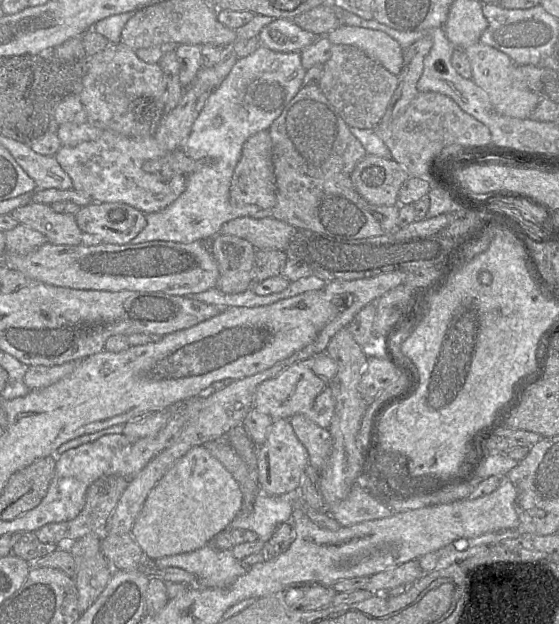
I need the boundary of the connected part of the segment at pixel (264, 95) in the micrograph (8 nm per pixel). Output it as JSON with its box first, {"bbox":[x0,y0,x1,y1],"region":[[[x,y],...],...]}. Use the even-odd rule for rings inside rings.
{"bbox":[130,45,306,244],"region":[[[259,45],[251,54],[238,58],[220,86],[208,96],[203,109],[192,125],[189,136],[180,148],[193,160],[210,157],[212,163],[187,176],[184,191],[172,204],[161,211],[145,214],[146,227],[130,243],[137,244],[155,240],[192,243],[197,240],[214,238],[219,233],[221,226],[228,221],[239,217],[252,217],[256,214],[260,208],[254,204],[237,206],[230,202],[231,178],[241,157],[243,143],[255,133],[268,130],[302,87],[305,74],[306,70],[302,66],[300,52],[276,52]],[[215,117],[221,117],[221,126],[212,125]]]}

